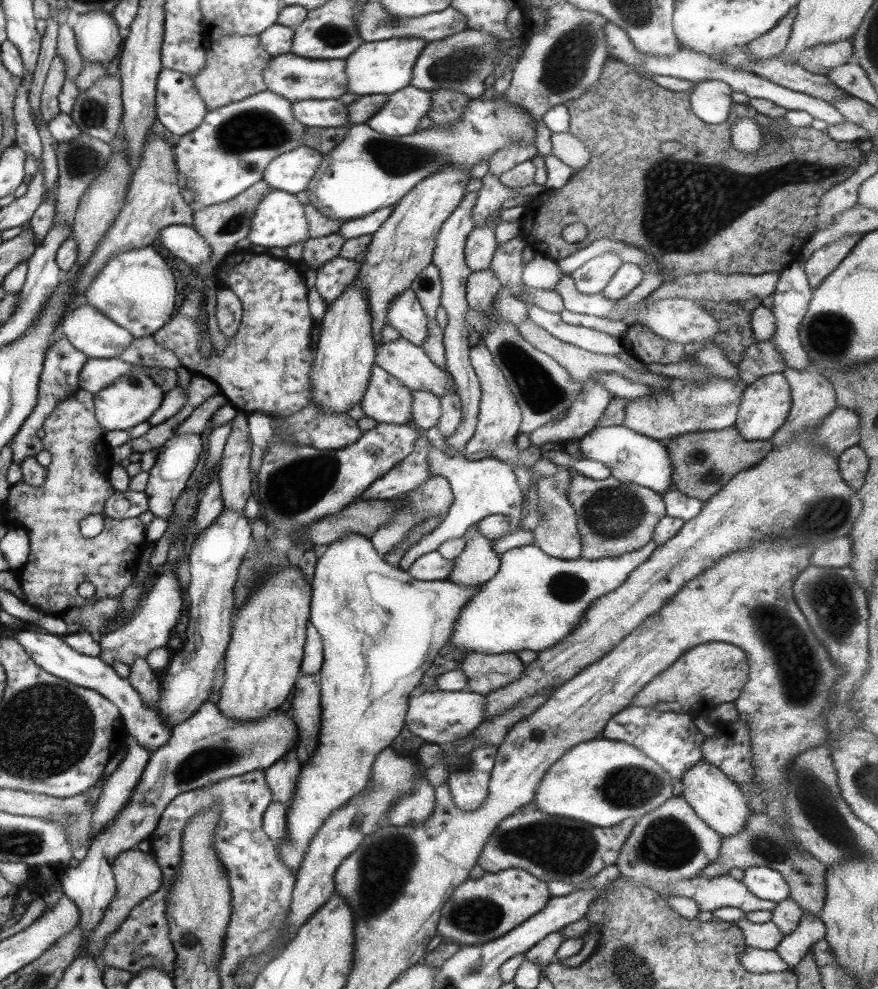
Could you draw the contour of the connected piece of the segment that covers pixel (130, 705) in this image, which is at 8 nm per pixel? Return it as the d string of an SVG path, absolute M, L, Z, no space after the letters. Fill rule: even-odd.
M21 629L12 636L25 648L30 659L45 672L77 686L94 690L112 702L118 708L125 732L135 738L139 747L148 750L150 753L155 752L171 736L171 728L162 723L156 707L142 704L137 691L130 687L127 679L121 678L113 668L104 664L99 656L92 657L91 655L79 654L67 646L59 636L47 632L38 633L29 629Z

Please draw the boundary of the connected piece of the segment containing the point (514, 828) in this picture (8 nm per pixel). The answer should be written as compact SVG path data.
M528 803L499 822L482 848L476 864L484 873L517 868L546 884L551 880L559 880L578 885L597 875L606 866L615 864L620 848L635 823L636 819L627 818L610 827L596 827L569 818L547 816Z

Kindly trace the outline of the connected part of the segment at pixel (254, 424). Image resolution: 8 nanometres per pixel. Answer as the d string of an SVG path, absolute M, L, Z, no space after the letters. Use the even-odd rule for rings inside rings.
M261 412L246 415L248 435L250 438L250 470L256 474L259 468L263 449L274 438L272 432L272 419Z

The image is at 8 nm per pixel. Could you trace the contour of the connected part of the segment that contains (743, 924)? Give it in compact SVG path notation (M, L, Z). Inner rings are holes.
M743 917L733 923L742 930L744 943L751 948L775 950L784 937L771 921L763 924L753 924L753 922L749 922L749 920Z

